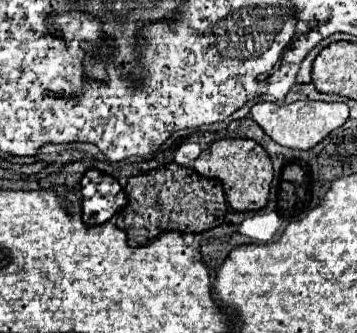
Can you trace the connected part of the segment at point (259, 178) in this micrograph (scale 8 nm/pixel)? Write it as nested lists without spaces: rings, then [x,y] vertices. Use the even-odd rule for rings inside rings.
[[[218,140],[206,148],[194,162],[194,170],[204,178],[216,178],[222,182],[228,206],[234,212],[256,212],[268,202],[272,182],[272,162],[266,150],[254,140]]]

